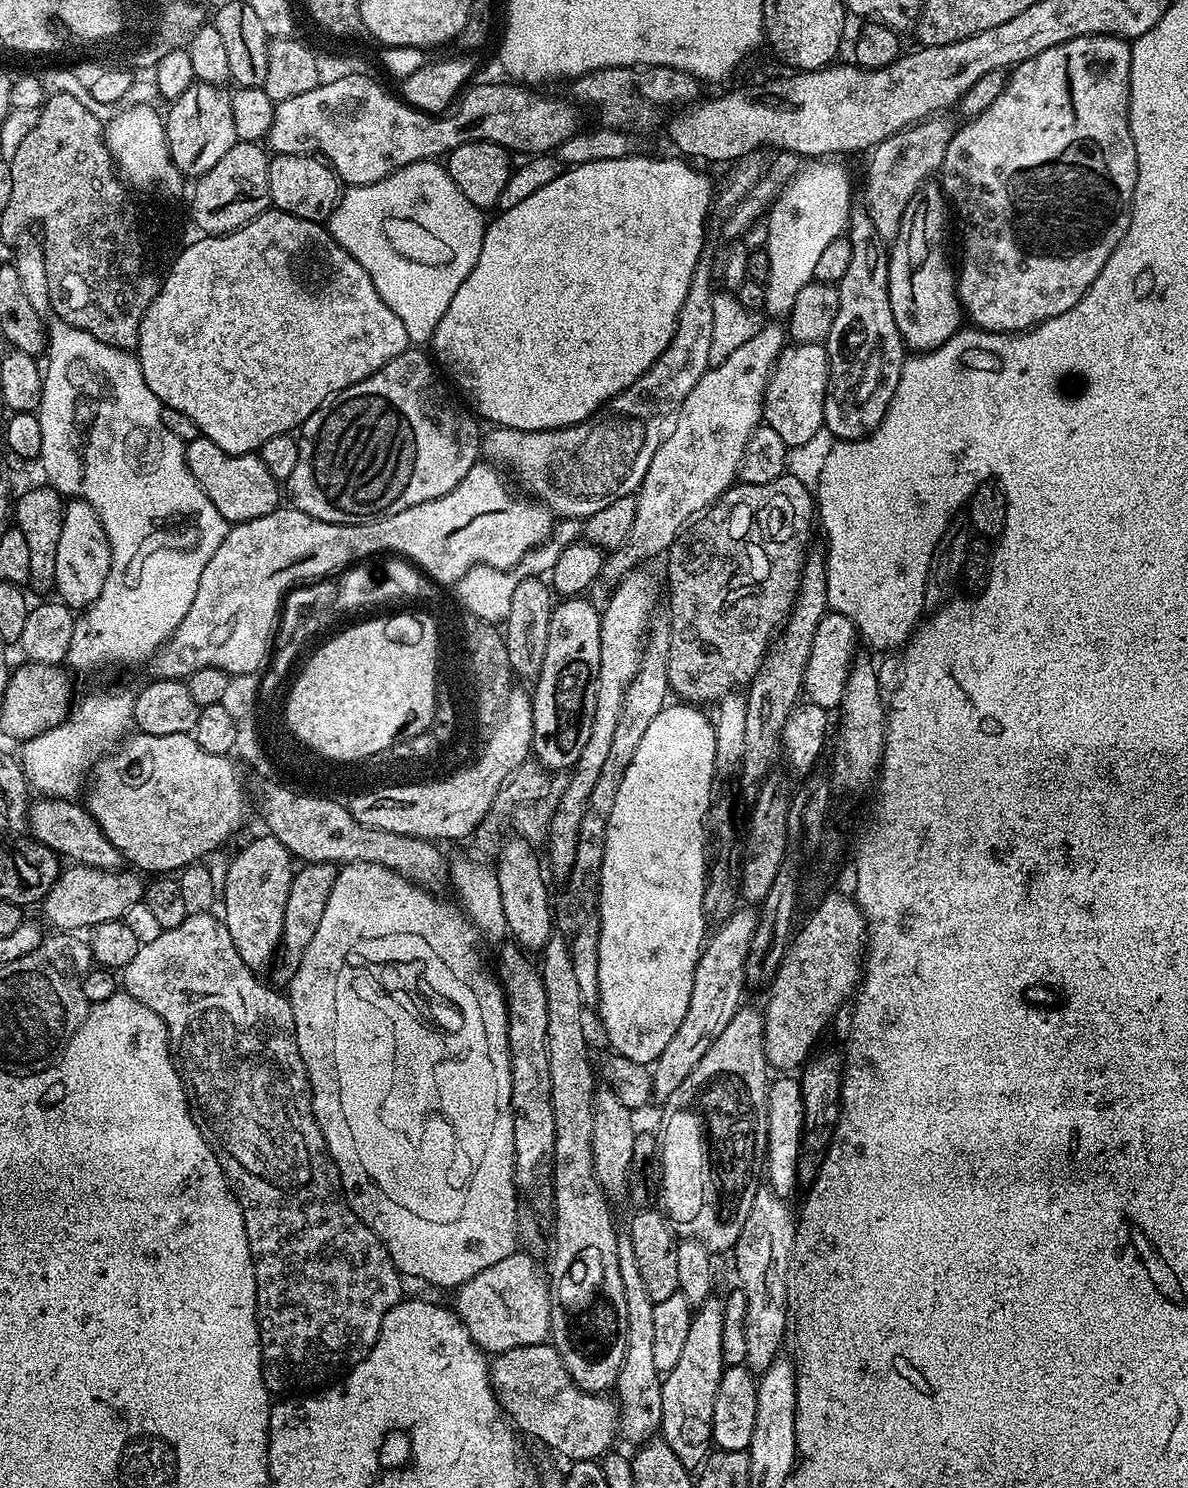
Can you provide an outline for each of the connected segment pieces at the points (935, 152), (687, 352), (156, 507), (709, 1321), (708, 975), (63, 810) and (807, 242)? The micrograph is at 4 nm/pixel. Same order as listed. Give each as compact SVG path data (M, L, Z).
M929 118L910 128L895 132L890 138L871 149L867 157L868 181L864 184L862 200L868 206L868 217L874 230L885 242L895 240L902 222L902 214L910 198L914 198L921 184L931 177L928 175L931 172L933 175L939 169L946 154L946 146L952 137L954 124L940 119L944 118Z
M702 262L692 276L690 290L686 290L686 302L682 302L670 346L638 382L581 424L537 432L489 427L482 436L483 459L509 473L520 472L520 484L525 488L521 489L560 518L587 518L606 510L617 498L633 495L646 478L646 470L650 470L650 462L668 435L686 394L698 386L698 378L710 367L713 295L712 276L707 263Z
M49 319L46 324L48 330L48 346L46 349L46 361L48 368L43 369L44 385L42 386L42 402L38 409L40 425L42 426L42 450L38 457L38 464L44 467L44 476L49 485L55 488L64 498L75 498L86 501L98 514L102 522L102 530L106 530L108 545L112 551L110 558L110 574L106 574L106 582L102 582L102 594L94 598L94 602L88 608L83 609L76 616L74 634L70 637L70 650L66 661L69 669L77 668L84 672L87 668L104 668L107 664L144 664L147 665L152 657L160 651L167 640L174 634L174 630L186 618L190 610L190 602L194 602L194 594L198 594L198 582L202 578L202 570L206 570L206 562L214 558L214 550L222 546L229 530L229 522L214 510L214 502L206 498L202 486L190 474L186 466L184 449L186 444L170 434L162 422L161 402L146 386L146 378L142 378L142 366L139 359L131 351L115 348L106 342L98 342L94 334L86 334L86 330L78 330L70 326L65 320Z
M709 1298L698 1305L692 1314L682 1355L678 1357L674 1370L670 1370L663 1377L660 1386L662 1422L659 1435L668 1443L670 1450L678 1454L678 1462L682 1462L690 1470L699 1469L708 1459L713 1447L714 1398L718 1394L718 1382L722 1382L726 1367L722 1358L723 1313L724 1301L720 1298Z
M740 906L732 913L729 920L723 921L716 933L711 933L705 943L696 969L694 970L694 986L690 994L690 1006L686 1010L686 1018L682 1018L682 1026L674 1030L674 1038L670 1038L666 1050L654 1062L652 1072L652 1090L657 1097L666 1098L686 1082L690 1070L698 1066L702 1054L710 1050L712 1040L726 1030L730 1018L742 1006L740 995L746 989L744 967L750 954L750 942L756 933L758 912L752 906Z
M41 795L38 799L40 800L33 799L28 809L30 832L35 839L68 862L102 870L116 870L121 867L120 851L114 846L114 842L110 842L110 838L98 826L98 822L88 813L83 803L50 795Z
M820 158L805 163L799 172L779 189L778 197L766 212L766 221L768 220L768 280L765 279L763 285L766 312L772 315L769 317L787 317L794 306L794 298L802 283L800 272L812 274L822 250L826 249L830 242L843 237L849 229L848 217L852 214L854 203L852 184L848 181L847 174L836 164L839 163L825 162Z

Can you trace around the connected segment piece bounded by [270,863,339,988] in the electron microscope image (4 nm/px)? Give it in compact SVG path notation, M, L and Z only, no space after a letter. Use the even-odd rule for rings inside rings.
M307 863L301 868L303 869L301 871L299 869L292 878L290 895L286 902L285 918L283 918L283 934L278 957L273 961L270 970L270 977L272 976L273 980L271 983L278 988L288 987L294 974L297 973L307 946L317 934L323 911L326 910L326 902L329 901L330 890L339 874L337 865L330 863Z

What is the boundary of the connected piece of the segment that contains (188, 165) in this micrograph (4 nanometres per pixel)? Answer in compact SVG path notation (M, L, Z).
M193 82L179 98L167 105L164 129L172 164L180 171L181 177L199 178L206 174L206 170L211 170L230 151L230 146L236 144L232 97L224 91L219 84Z

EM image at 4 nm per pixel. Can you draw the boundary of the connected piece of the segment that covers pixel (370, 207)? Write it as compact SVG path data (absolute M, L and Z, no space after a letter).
M419 160L413 164L407 164L406 167L390 173L386 178L373 184L345 187L336 209L332 211L330 217L330 235L359 262L362 270L366 270L366 274L370 274L370 282L374 282L374 290L378 290L382 302L386 302L386 306L390 306L390 310L394 310L394 314L398 314L402 326L406 326L409 341L413 345L424 346L431 341L438 322L442 320L442 314L446 314L446 306L450 306L454 294L458 294L458 286L462 286L462 282L466 282L470 270L474 270L474 266L478 262L478 254L482 254L482 238L486 227L484 216L485 213L482 209L474 206L474 202L470 202L470 198L466 198L466 194L462 194L462 190L458 190L458 186L450 178L447 167L443 163L436 160Z

